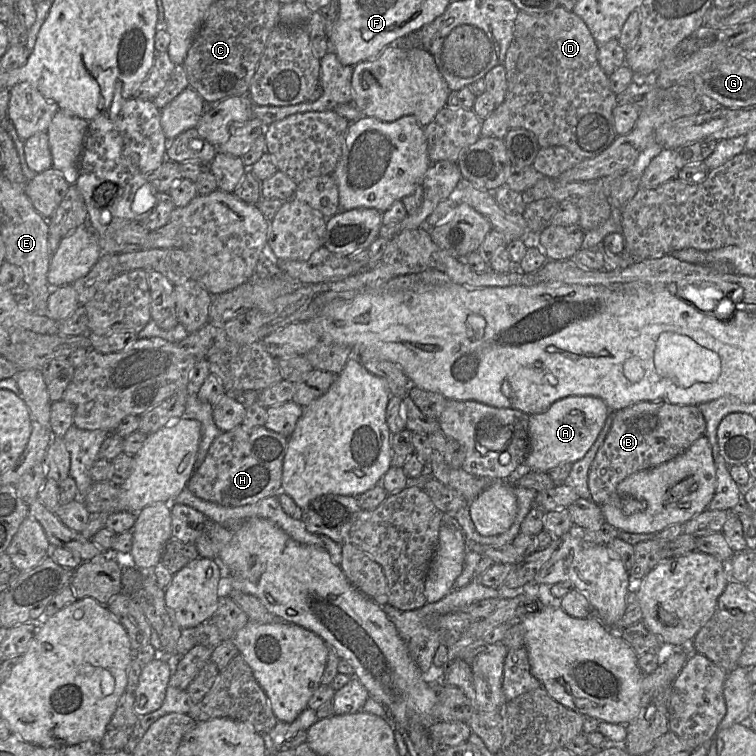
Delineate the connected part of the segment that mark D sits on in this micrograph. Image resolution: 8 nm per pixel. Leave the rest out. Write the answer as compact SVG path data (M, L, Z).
M557 6L551 12L537 15L530 15L519 10L514 22L514 42L516 42L519 48L519 55L514 74L510 82L508 82L508 89L504 100L509 109L509 127L527 129L535 135L541 148L563 146L579 160L594 158L601 154L617 137L614 128L613 110L618 103L616 94L609 87L609 77L598 63L597 55L599 47L596 45L585 22L573 11L567 11L562 6Z

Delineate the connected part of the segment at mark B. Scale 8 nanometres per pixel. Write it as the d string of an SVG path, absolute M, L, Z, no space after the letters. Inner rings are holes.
M644 401L613 412L611 428L588 474L591 500L599 505L615 506L631 515L644 510L644 505L633 497L621 497L617 486L628 476L663 464L686 451L704 435L705 419L697 405Z

